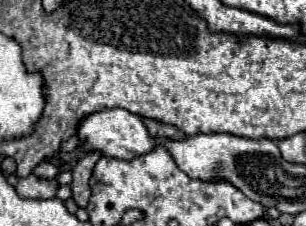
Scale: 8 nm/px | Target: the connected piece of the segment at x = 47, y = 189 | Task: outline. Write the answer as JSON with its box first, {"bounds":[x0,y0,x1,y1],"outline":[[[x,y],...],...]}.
{"bounds":[16,173,58,199],"outline":[[[34,173],[24,179],[18,179],[18,183],[16,183],[18,195],[28,197],[28,199],[50,199],[56,195],[56,189],[58,189],[58,183],[40,179]]]}

